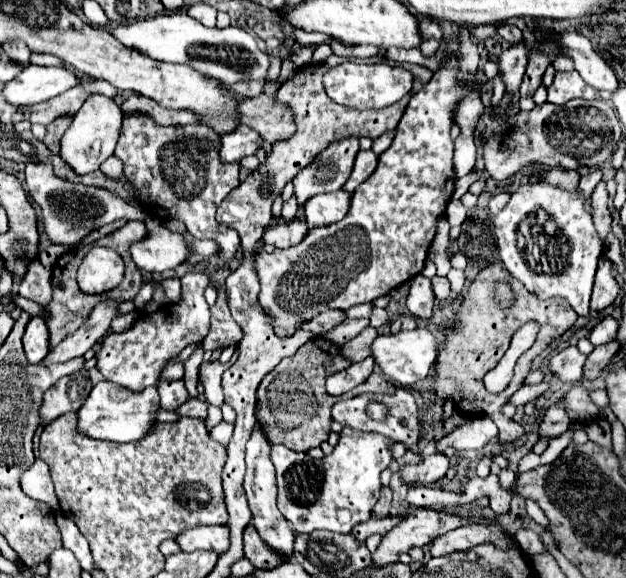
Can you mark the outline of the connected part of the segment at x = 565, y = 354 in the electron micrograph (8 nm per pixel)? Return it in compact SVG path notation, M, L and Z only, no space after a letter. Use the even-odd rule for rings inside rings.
M569 346L557 352L551 358L551 372L559 376L563 382L581 382L583 380L583 366L587 356L583 356L575 346Z

